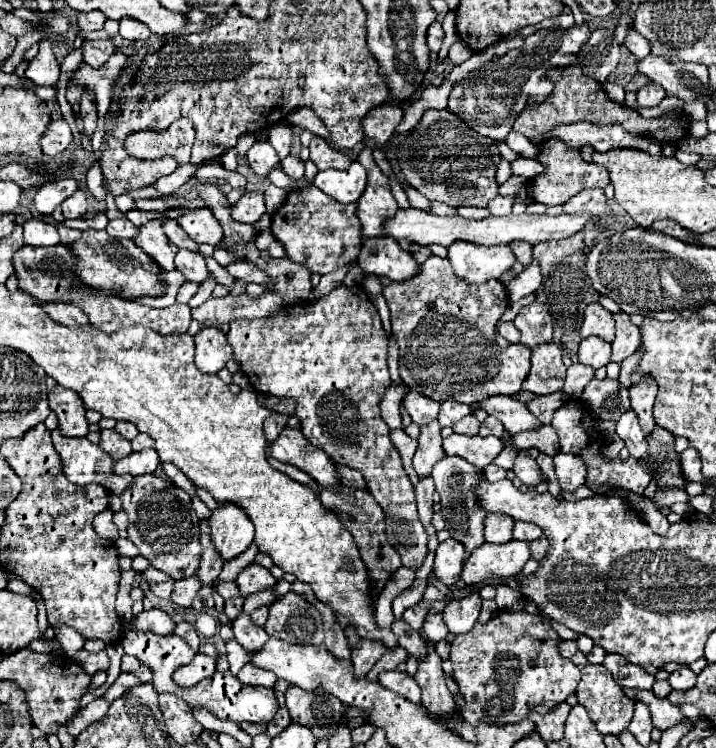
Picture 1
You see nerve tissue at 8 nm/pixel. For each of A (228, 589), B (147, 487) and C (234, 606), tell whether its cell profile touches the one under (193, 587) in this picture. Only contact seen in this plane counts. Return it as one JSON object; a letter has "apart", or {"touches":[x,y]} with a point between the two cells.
{"A":"apart","B":{"touches":[185,577]},"C":"apart"}

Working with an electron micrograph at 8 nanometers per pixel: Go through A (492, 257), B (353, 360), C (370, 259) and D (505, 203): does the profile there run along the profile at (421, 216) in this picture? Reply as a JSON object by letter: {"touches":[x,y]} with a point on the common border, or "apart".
{"A":{"touches":[478,244]},"B":"apart","C":{"touches":[392,237]},"D":{"touches":[500,215]}}

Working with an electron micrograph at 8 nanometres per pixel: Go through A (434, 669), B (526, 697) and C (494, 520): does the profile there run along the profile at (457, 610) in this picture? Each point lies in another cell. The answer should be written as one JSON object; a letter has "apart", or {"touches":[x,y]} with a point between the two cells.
{"A":"apart","B":{"touches":[468,630]},"C":"apart"}

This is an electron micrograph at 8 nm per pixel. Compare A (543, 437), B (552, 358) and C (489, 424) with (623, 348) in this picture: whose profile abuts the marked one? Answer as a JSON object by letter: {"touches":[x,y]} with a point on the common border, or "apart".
{"A":"apart","B":"apart","C":"apart"}

